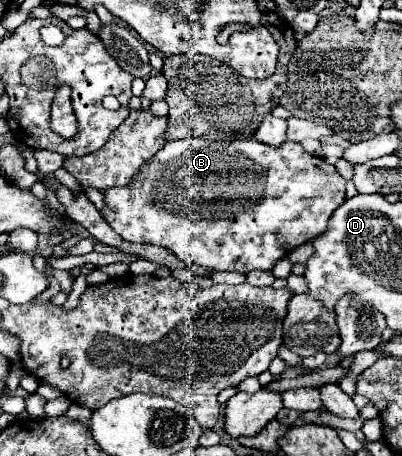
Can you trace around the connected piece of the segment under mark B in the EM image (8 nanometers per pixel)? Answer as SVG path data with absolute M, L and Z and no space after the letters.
M187 138L167 142L163 150L143 164L129 186L105 190L107 208L101 214L123 240L163 246L185 264L247 274L251 270L271 272L275 262L295 246L319 236L343 200L345 180L335 166L319 156L307 154L293 140L285 140L281 146L269 146L255 138L233 142Z

